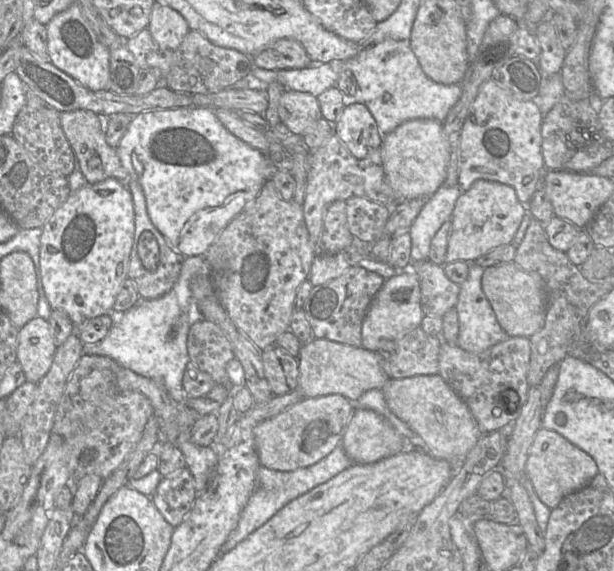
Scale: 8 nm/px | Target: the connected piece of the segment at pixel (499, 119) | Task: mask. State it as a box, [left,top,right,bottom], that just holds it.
[458,78,544,204]

